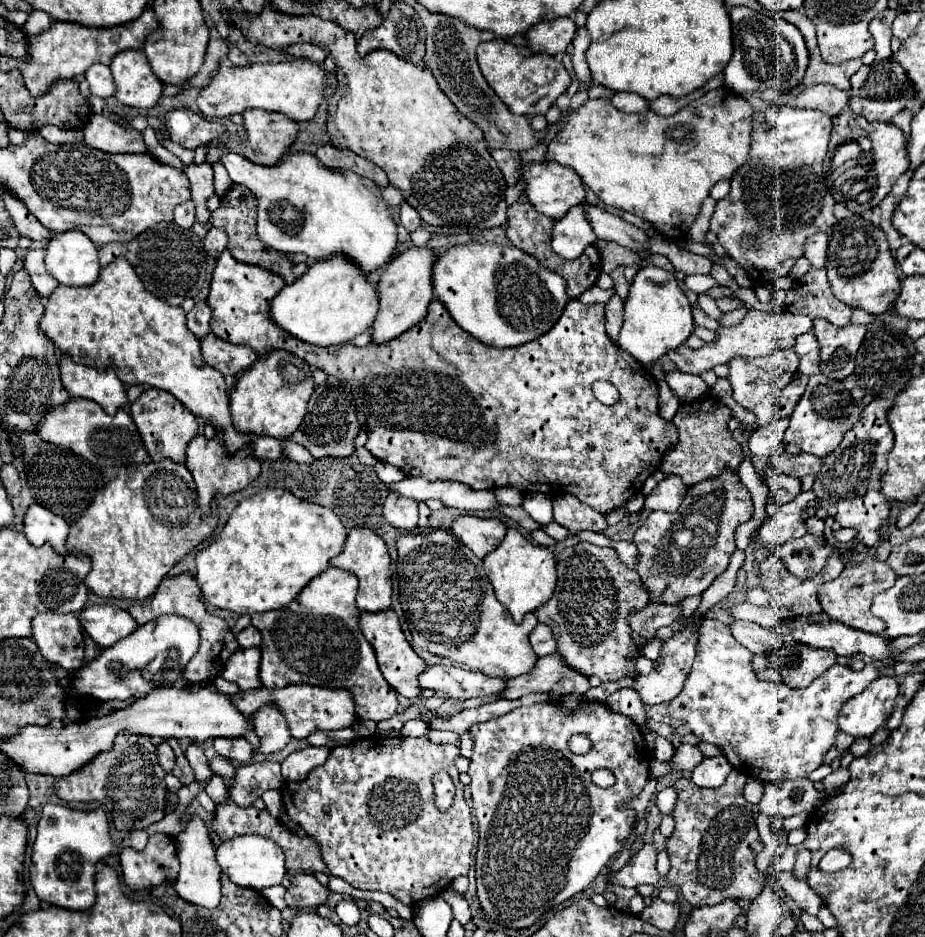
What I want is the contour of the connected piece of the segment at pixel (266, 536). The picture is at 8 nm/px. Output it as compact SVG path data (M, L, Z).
M268 488L242 500L230 514L218 538L208 548L196 554L196 582L202 590L202 598L216 608L236 614L280 610L286 608L312 578L316 578L330 566L330 558L340 554L346 536L348 530L332 510L316 506L312 502L300 502L300 498L288 494L288 490Z

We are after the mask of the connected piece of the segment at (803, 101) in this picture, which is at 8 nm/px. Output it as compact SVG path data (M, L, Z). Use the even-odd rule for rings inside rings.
M814 84L796 96L784 96L780 104L788 104L792 108L824 110L828 116L836 116L844 108L848 108L848 92L838 90L830 84Z

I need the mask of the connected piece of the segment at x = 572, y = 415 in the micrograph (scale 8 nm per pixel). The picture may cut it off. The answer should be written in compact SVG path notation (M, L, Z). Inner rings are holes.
M224 250L220 254L220 258L218 258L218 264L216 264L216 270L214 270L214 276L212 276L212 284L210 284L210 294L208 294L208 300L206 300L206 304L212 308L212 332L218 338L228 340L232 344L246 344L246 346L254 348L258 356L264 356L264 354L268 354L272 350L292 352L298 358L306 360L310 366L316 366L316 368L324 370L330 376L344 378L344 382L350 382L350 386L354 390L354 396L356 396L356 406L366 414L366 422L368 422L368 428L370 428L366 448L372 452L372 456L376 456L378 460L388 462L388 464L400 468L406 476L424 476L428 480L456 480L456 482L462 482L462 484L466 484L466 486L470 486L474 490L492 490L492 488L498 488L498 486L512 486L512 488L520 490L522 494L546 494L550 498L558 498L562 494L572 494L580 502L584 502L584 504L592 506L594 510L598 510L600 514L610 514L616 508L624 506L632 496L640 494L644 480L660 468L660 462L666 456L666 452L678 442L678 430L676 430L674 422L666 422L658 414L658 384L652 378L652 374L648 372L648 368L642 366L640 362L636 362L628 352L620 350L620 346L614 344L608 338L606 328L604 328L604 304L590 304L590 306L586 306L586 304L582 304L578 300L570 300L566 310L564 310L564 314L560 316L560 320L556 322L556 326L550 332L542 334L540 338L536 338L536 340L532 340L532 342L528 342L524 346L520 344L520 346L514 346L514 348L490 348L490 346L478 342L466 330L462 330L450 318L448 310L444 310L444 306L438 300L432 300L430 306L428 306L428 314L426 314L426 318L420 324L412 326L410 330L406 330L404 334L400 334L398 338L394 338L394 340L390 340L386 344L370 342L368 346L358 348L358 346L352 346L348 342L348 344L338 346L338 348L320 350L320 348L308 346L304 342L296 342L296 338L288 338L288 334L284 334L268 318L268 304L272 302L272 298L282 288L284 288L284 280L276 278L276 274L268 274L268 270L260 270L260 266L244 266L244 264L236 262L228 254L228 250ZM594 380L606 380L606 382L614 384L618 388L618 392L620 392L620 400L614 406L600 404L594 398L594 394L592 394L592 382ZM406 384L410 384L416 392L422 390L424 396L420 398L420 394L418 394L418 398L414 398L414 396L406 394L406 390L404 390Z

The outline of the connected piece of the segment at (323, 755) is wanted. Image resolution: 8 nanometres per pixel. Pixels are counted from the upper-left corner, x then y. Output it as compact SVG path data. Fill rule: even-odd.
M308 746L304 750L292 752L284 762L282 762L282 776L286 782L302 782L310 770L320 766L328 758L330 750L328 748L314 748Z

